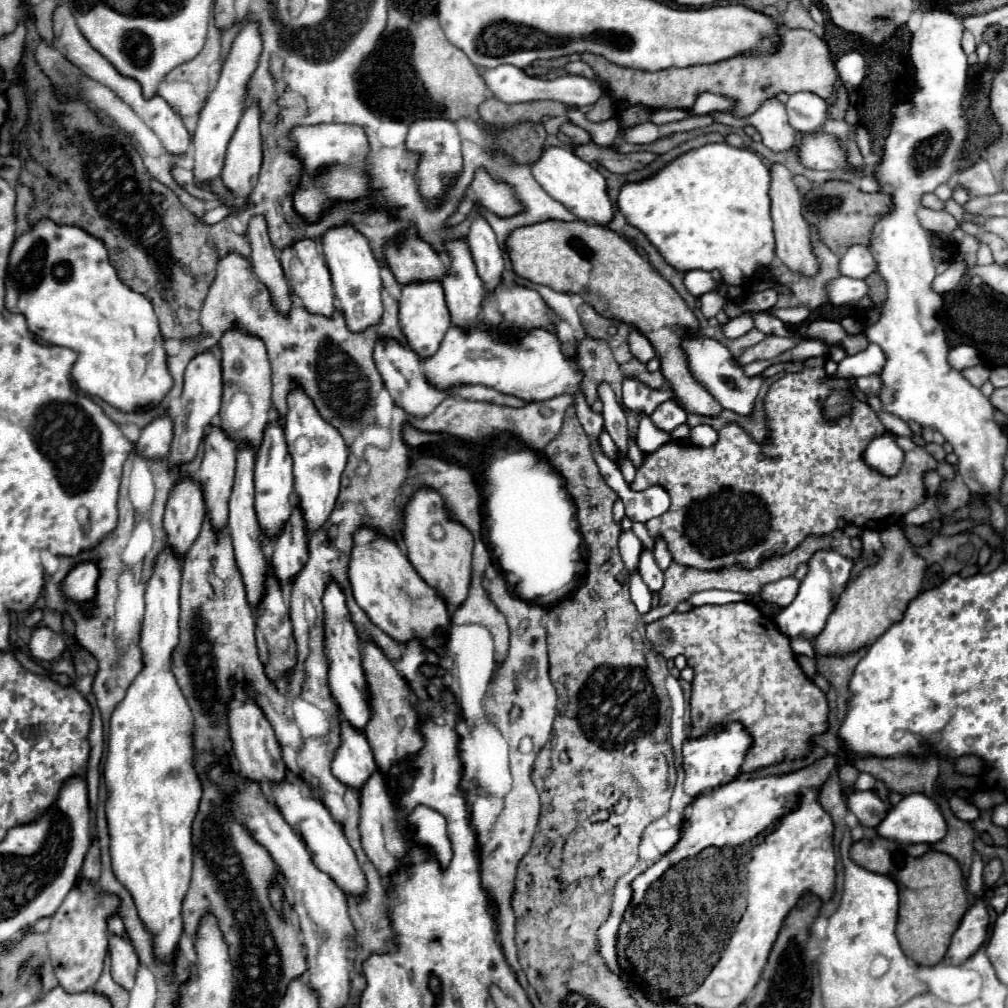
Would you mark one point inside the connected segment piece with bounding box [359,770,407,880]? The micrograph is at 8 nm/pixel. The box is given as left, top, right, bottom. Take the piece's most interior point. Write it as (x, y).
(380, 837)

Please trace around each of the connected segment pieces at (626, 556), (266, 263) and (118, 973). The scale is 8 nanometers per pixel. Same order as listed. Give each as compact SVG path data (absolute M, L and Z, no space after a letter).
M621 532L619 550L621 550L621 560L625 564L625 570L629 574L635 574L639 570L639 558L643 552L643 546L637 540L637 536L633 532Z
M253 216L249 220L249 228L245 234L247 242L251 244L251 264L259 282L263 282L273 298L277 310L287 312L291 308L291 290L285 280L279 256L271 244L267 222L263 216Z
M111 936L109 956L111 956L113 980L119 986L123 986L125 990L131 990L135 986L135 974L137 974L137 968L139 968L139 960L137 960L137 954L133 950L131 940Z

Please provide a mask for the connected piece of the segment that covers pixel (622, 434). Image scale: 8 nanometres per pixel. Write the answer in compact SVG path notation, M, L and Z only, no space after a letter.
M607 384L599 386L599 398L603 402L603 418L605 418L605 430L609 432L609 436L615 440L615 444L619 446L621 454L627 454L627 418L625 418L625 410L621 406L621 402L617 402L613 390Z

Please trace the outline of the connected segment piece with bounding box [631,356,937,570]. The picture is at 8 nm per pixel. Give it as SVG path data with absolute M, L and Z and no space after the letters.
M825 356L807 358L803 360L801 372L787 372L783 378L771 384L763 400L769 428L767 444L757 444L747 430L735 422L729 422L719 430L719 440L711 448L687 446L671 440L651 454L643 452L643 464L637 468L631 488L645 490L647 486L661 484L671 494L669 510L663 516L647 522L647 530L651 538L663 538L667 542L673 562L697 570L725 570L731 566L753 570L773 556L793 552L807 536L827 536L835 532L839 520L859 528L881 530L887 524L891 526L891 522L895 524L897 516L905 516L927 500L923 478L927 472L937 468L937 462L911 438L895 436L897 446L905 454L897 476L883 476L863 460L863 452L873 438L891 434L867 402L851 398L853 408L849 414L835 422L825 420L823 404L827 396L833 390L849 390L847 380L827 378L825 360Z

